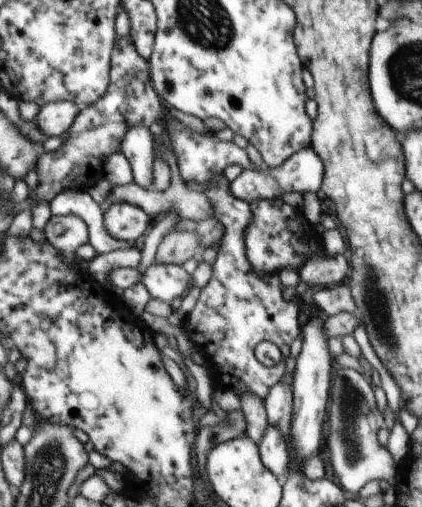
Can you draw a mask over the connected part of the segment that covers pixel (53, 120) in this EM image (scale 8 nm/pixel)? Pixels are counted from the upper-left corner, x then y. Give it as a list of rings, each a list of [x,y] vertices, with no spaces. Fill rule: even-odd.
[[[56,101],[38,109],[32,120],[45,137],[60,136],[73,125],[80,109],[70,101]]]

